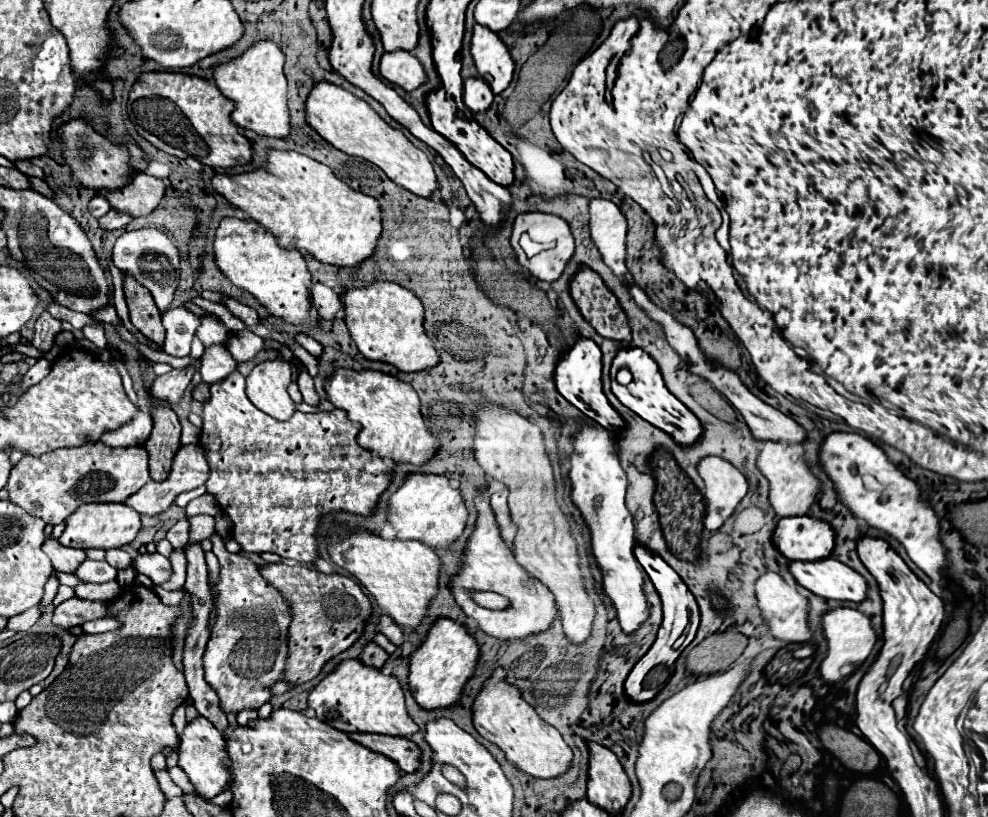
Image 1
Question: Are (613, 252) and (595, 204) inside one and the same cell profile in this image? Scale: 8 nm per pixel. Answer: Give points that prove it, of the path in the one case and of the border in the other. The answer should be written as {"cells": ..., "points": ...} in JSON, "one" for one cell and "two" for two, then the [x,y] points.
{"cells":"one","points":[[604,228]]}

